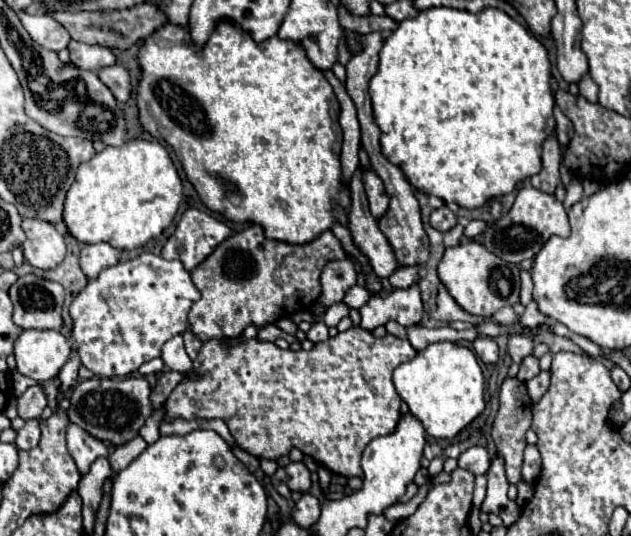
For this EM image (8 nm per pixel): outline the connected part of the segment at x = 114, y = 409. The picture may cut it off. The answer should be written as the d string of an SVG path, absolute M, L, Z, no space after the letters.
M92 377L88 381L80 381L72 387L68 419L76 423L86 433L94 435L100 441L108 441L112 445L124 445L140 435L146 419L154 413L154 405L150 401L150 383L144 377L124 377L124 379L106 379Z

